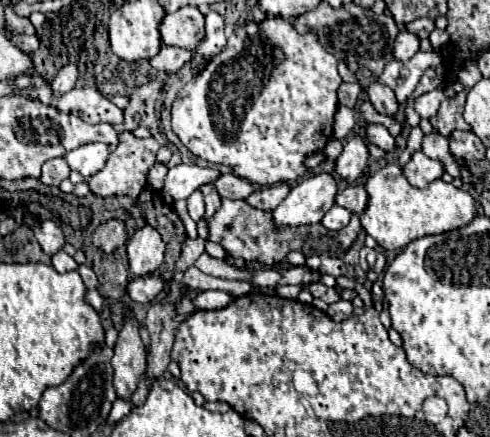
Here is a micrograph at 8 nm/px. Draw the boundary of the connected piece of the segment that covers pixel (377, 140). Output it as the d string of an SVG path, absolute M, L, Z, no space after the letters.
M367 125L367 139L369 143L381 147L385 153L391 153L397 149L395 137L383 125Z

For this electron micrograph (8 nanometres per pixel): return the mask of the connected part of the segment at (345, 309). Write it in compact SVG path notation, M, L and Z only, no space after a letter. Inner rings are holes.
M337 301L337 303L329 305L327 315L329 315L333 321L345 321L347 317L353 315L353 305L351 305L349 301Z

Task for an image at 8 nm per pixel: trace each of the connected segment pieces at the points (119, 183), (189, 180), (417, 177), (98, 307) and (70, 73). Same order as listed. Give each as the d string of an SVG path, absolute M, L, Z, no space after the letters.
M131 131L119 133L119 145L115 147L115 151L111 151L105 167L89 179L91 193L95 193L99 197L111 197L111 195L137 197L147 185L147 173L155 165L155 153L157 153L159 147L161 145L153 137L139 139Z
M175 165L167 171L165 177L165 199L177 201L177 199L187 199L197 187L203 183L215 181L215 177L221 177L219 169L209 169L209 167L199 167L199 165Z
M415 151L409 159L409 163L405 165L405 177L415 187L427 187L431 181L439 179L443 173L445 173L443 165L439 165L439 161L427 157L423 151Z
M89 289L89 291L85 293L85 301L87 301L97 313L103 313L103 309L105 309L105 299L101 297L101 293L99 293L97 289Z
M67 63L67 65L63 65L59 69L59 73L55 75L55 79L51 81L51 87L53 87L55 93L67 93L67 91L71 91L75 87L77 79L79 79L79 67L77 67L77 63Z

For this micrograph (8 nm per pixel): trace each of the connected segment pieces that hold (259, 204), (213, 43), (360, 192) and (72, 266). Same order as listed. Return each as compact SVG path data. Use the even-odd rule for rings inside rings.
M277 183L277 185L271 185L271 187L265 187L265 189L259 189L257 193L253 193L249 199L245 199L249 205L257 207L257 209L263 209L263 211L273 211L285 197L287 193L291 191L291 185L289 183Z
M209 11L207 15L205 15L205 29L207 29L207 37L205 37L205 41L197 47L197 51L195 51L195 55L193 55L193 59L191 59L191 65L193 65L193 71L195 71L195 67L197 67L197 63L199 63L199 59L203 57L203 55L217 55L223 47L225 47L225 43L227 43L227 37L225 37L225 19L217 13L217 11Z
M361 183L359 185L349 185L349 187L345 187L343 191L337 193L335 203L345 207L347 211L359 215L367 205L367 191L365 191L365 187Z
M63 249L57 251L53 255L53 267L59 271L59 273L65 273L65 271L75 271L79 265L75 263L75 259L71 255L67 255Z

